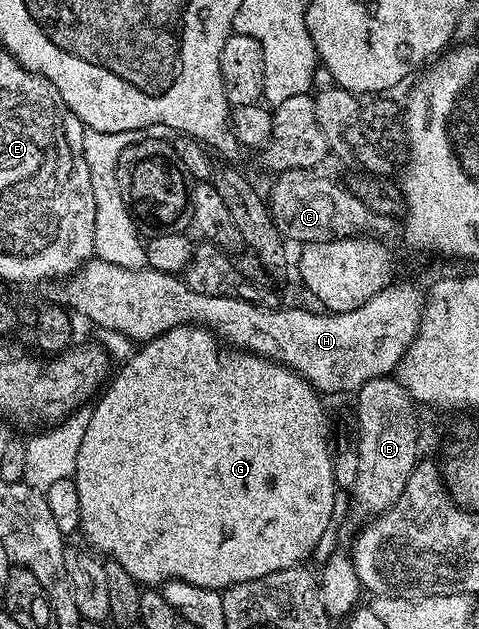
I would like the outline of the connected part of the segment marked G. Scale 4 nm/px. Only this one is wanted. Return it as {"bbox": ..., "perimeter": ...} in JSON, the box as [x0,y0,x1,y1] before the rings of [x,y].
{"bbox":[74,324,336,592],"perimeter":[[[195,324],[175,326],[162,336],[151,338],[135,352],[132,352],[121,366],[124,367],[117,374],[115,371],[111,375],[110,381],[103,387],[99,397],[95,399],[95,402],[97,401],[96,406],[91,407],[90,422],[86,427],[82,446],[78,451],[74,477],[78,488],[78,508],[80,509],[79,533],[84,534],[85,540],[89,542],[87,545],[93,551],[103,555],[105,559],[122,564],[122,568],[126,568],[126,572],[130,572],[130,576],[134,576],[134,580],[144,588],[156,588],[170,581],[171,578],[181,578],[186,580],[188,584],[198,584],[198,588],[210,588],[211,590],[223,592],[234,584],[242,584],[246,580],[258,580],[258,576],[270,576],[270,572],[278,572],[291,566],[301,565],[305,561],[303,558],[323,540],[324,533],[327,532],[328,525],[332,522],[332,513],[336,510],[336,470],[332,467],[332,454],[328,451],[328,414],[324,411],[325,399],[304,377],[294,373],[290,367],[284,366],[281,362],[272,362],[269,358],[264,358],[260,354],[250,354],[246,350],[237,350],[235,346],[221,341],[213,331]]]}

